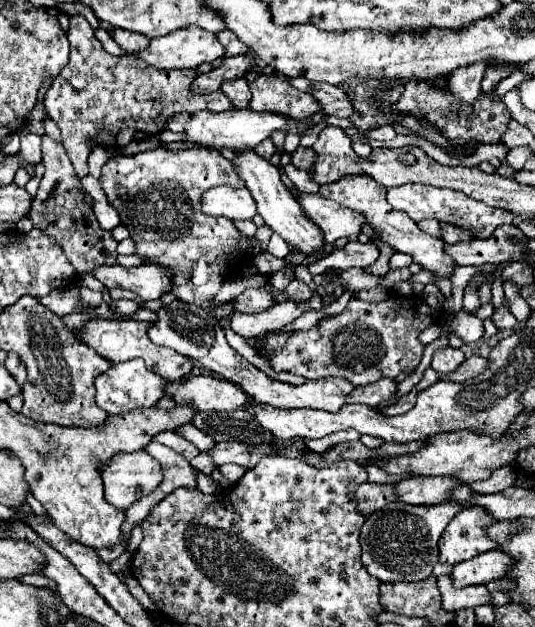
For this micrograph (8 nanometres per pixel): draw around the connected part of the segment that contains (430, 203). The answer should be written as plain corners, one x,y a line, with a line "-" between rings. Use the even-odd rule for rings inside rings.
402,184
398,188
388,188
388,204
396,210
406,212
414,222
420,222
424,218
436,218
440,222
450,222
454,226
460,226
468,232
472,232
476,238
488,238
498,226
510,224
514,214
504,208
492,208
480,200
474,200
462,192
454,192
448,188
436,188
426,184

